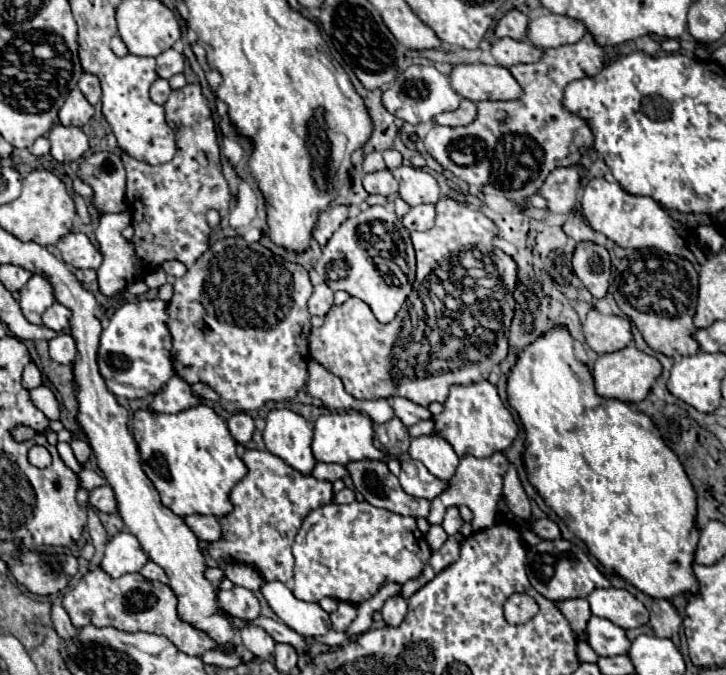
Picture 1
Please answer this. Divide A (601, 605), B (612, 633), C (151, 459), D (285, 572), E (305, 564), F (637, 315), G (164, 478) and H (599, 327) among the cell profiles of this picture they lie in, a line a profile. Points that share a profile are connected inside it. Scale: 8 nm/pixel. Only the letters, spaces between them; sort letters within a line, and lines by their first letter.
A
B
C G
D
E
F
H

